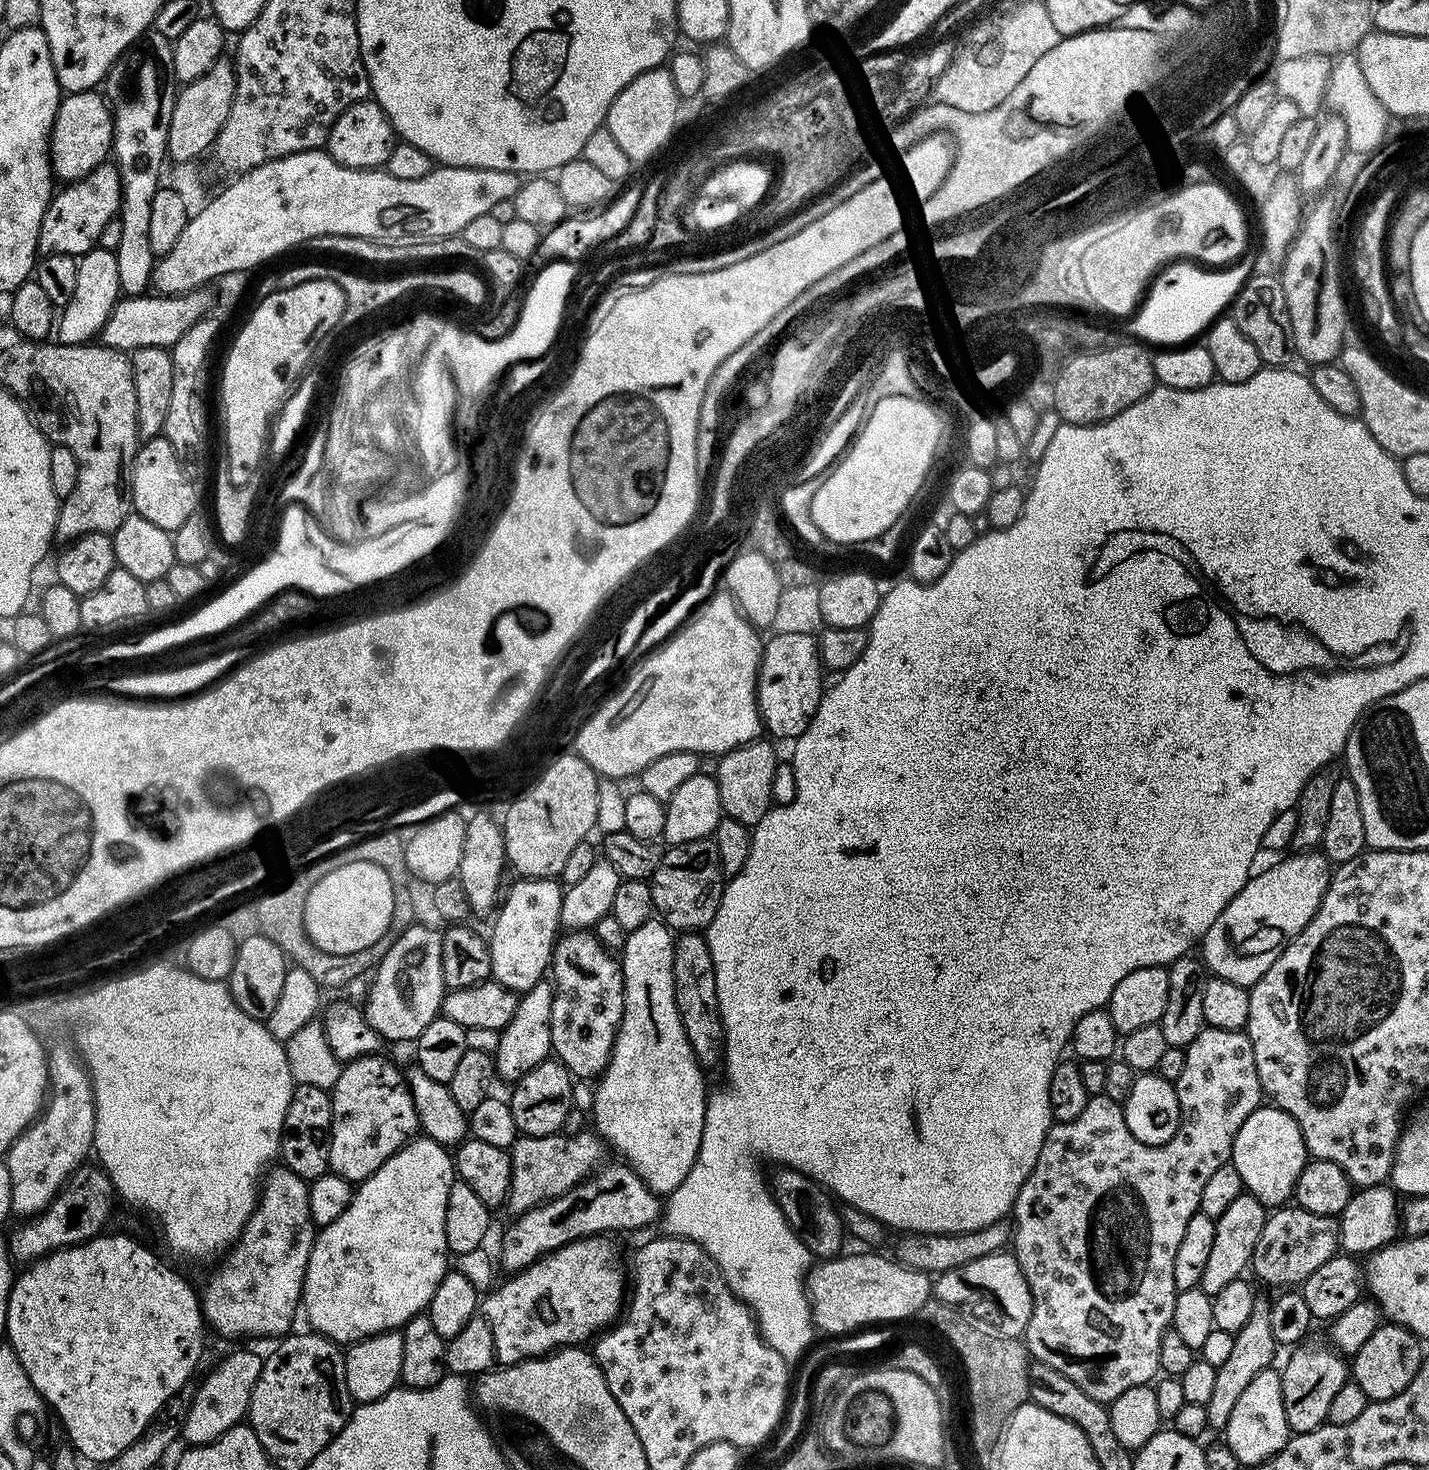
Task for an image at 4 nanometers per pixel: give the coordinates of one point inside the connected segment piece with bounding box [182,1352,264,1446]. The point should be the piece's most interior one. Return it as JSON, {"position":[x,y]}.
{"position":[221,1401]}

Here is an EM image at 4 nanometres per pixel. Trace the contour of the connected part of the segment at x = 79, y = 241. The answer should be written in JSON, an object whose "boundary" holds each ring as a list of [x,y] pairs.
{"boundary":[[[115,163],[100,164],[81,180],[73,180],[53,195],[46,214],[42,218],[42,230],[38,234],[37,253],[70,254],[77,258],[97,247],[100,243],[102,226],[117,219],[120,210],[120,169]]]}

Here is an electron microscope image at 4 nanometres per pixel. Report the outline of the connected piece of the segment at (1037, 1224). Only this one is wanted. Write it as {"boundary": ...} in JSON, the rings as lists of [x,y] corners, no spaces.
{"boundary":[[[1204,1027],[1198,1034],[1198,1038],[1194,1038],[1194,1042],[1190,1042],[1188,1047],[1184,1049],[1186,1054],[1186,1070],[1182,1070],[1182,1078],[1175,1081],[1176,1093],[1178,1094],[1178,1102],[1180,1103],[1180,1125],[1174,1134],[1174,1138],[1170,1138],[1170,1142],[1166,1142],[1162,1146],[1146,1146],[1142,1142],[1138,1142],[1138,1138],[1134,1138],[1134,1134],[1130,1134],[1130,1126],[1126,1126],[1126,1118],[1121,1104],[1114,1102],[1110,1097],[1090,1096],[1086,1102],[1086,1108],[1082,1114],[1078,1115],[1074,1121],[1053,1123],[1048,1129],[1046,1138],[1042,1142],[1042,1150],[1038,1154],[1038,1162],[1034,1162],[1034,1170],[1026,1178],[1026,1182],[1022,1182],[1022,1190],[1018,1190],[1018,1198],[1012,1203],[1010,1213],[1011,1223],[1014,1225],[1012,1239],[1010,1241],[1011,1251],[1014,1253],[1018,1266],[1021,1267],[1022,1274],[1025,1275],[1026,1282],[1029,1283],[1030,1294],[1032,1295],[1032,1313],[1030,1314],[1029,1324],[1025,1328],[1022,1337],[1024,1346],[1028,1350],[1029,1357],[1037,1364],[1045,1364],[1054,1370],[1058,1370],[1058,1374],[1066,1374],[1066,1378],[1070,1378],[1070,1382],[1075,1382],[1076,1385],[1082,1386],[1082,1390],[1086,1390],[1086,1394],[1090,1394],[1090,1398],[1094,1398],[1098,1403],[1105,1406],[1111,1405],[1112,1401],[1116,1400],[1122,1394],[1126,1394],[1126,1390],[1130,1390],[1134,1386],[1142,1386],[1143,1384],[1151,1385],[1157,1379],[1158,1373],[1161,1371],[1160,1366],[1160,1343],[1165,1332],[1169,1331],[1174,1318],[1174,1302],[1176,1301],[1176,1283],[1174,1282],[1174,1254],[1178,1254],[1178,1246],[1182,1242],[1182,1233],[1186,1231],[1186,1222],[1190,1222],[1190,1218],[1200,1211],[1200,1195],[1202,1194],[1202,1186],[1206,1186],[1210,1174],[1214,1174],[1214,1170],[1218,1170],[1218,1166],[1229,1163],[1232,1159],[1232,1139],[1238,1134],[1238,1130],[1242,1126],[1242,1122],[1246,1122],[1246,1118],[1250,1118],[1250,1114],[1254,1114],[1256,1109],[1262,1104],[1262,1089],[1260,1079],[1258,1078],[1258,1066],[1254,1062],[1254,1050],[1252,1043],[1248,1037],[1247,1031],[1244,1030],[1218,1030],[1217,1028]]]}

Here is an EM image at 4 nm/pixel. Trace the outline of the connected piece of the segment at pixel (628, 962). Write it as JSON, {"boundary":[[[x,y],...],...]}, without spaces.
{"boundary":[[[651,918],[642,926],[638,926],[634,931],[627,933],[624,938],[622,947],[622,971],[624,974],[624,1013],[620,1019],[620,1029],[616,1031],[616,1041],[612,1047],[612,1057],[610,1062],[604,1068],[602,1075],[599,1077],[600,1085],[596,1088],[596,1093],[592,1096],[592,1118],[590,1120],[594,1125],[595,1131],[601,1140],[609,1149],[612,1148],[616,1152],[621,1152],[623,1159],[629,1168],[638,1174],[638,1178],[642,1178],[642,1182],[646,1182],[646,1186],[651,1192],[656,1193],[661,1198],[671,1196],[674,1190],[678,1190],[678,1186],[684,1184],[685,1178],[690,1174],[690,1170],[694,1166],[694,1162],[698,1158],[698,1150],[702,1142],[702,1130],[704,1129],[704,1119],[706,1118],[706,1106],[708,1105],[709,1093],[704,1092],[704,1076],[705,1069],[700,1067],[700,1063],[696,1060],[694,1050],[690,1046],[690,1038],[686,1038],[686,1030],[682,1018],[678,1014],[678,1006],[676,1005],[676,995],[674,994],[674,974],[672,967],[674,966],[674,932],[664,923],[663,919]]]}

